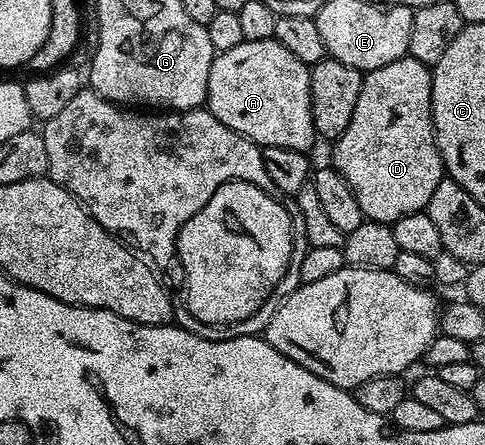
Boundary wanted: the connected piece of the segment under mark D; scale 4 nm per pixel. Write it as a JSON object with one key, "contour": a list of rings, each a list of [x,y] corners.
{"contour":[[[410,55],[399,58],[395,62],[387,62],[387,66],[379,66],[379,70],[371,70],[362,75],[359,99],[355,102],[355,114],[351,114],[351,122],[347,124],[347,130],[343,130],[343,134],[337,137],[335,143],[332,145],[332,148],[334,148],[331,164],[347,182],[347,186],[351,186],[355,198],[359,198],[359,206],[363,210],[366,220],[378,220],[381,224],[391,226],[399,218],[403,218],[407,214],[415,214],[416,212],[428,209],[429,203],[431,202],[431,194],[435,194],[435,186],[439,186],[439,182],[443,179],[441,155],[437,149],[437,139],[433,133],[433,111],[431,110],[432,81],[433,73],[430,65],[419,62]]]}

